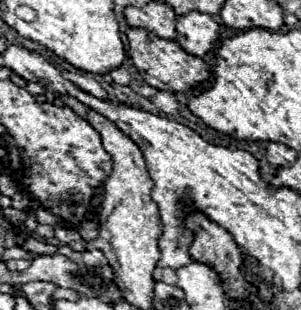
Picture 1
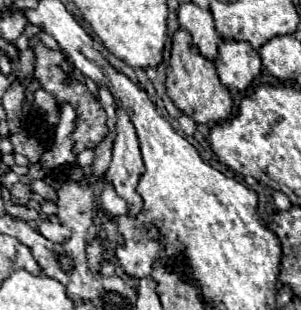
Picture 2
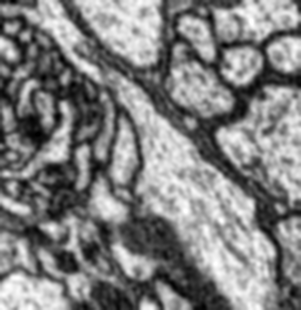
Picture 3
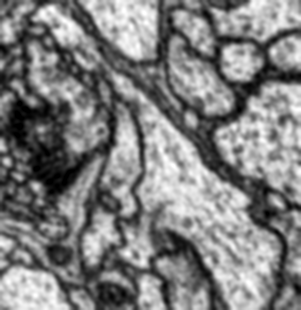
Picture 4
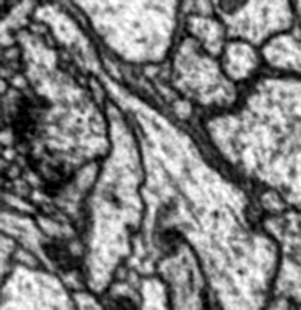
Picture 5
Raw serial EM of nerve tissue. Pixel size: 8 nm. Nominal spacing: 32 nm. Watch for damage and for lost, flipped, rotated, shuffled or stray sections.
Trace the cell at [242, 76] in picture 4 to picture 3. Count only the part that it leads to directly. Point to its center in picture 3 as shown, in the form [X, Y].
[242, 65]

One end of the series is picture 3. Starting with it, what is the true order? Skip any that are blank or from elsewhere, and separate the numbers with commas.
3, 2, 4, 5, 1

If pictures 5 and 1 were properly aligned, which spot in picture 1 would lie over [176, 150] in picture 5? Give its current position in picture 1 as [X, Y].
[179, 144]

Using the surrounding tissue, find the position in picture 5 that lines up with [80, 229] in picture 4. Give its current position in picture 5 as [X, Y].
[85, 231]

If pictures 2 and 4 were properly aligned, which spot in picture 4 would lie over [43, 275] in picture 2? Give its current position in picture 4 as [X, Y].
[40, 269]

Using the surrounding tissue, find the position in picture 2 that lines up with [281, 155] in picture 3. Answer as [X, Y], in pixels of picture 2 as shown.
[279, 155]

